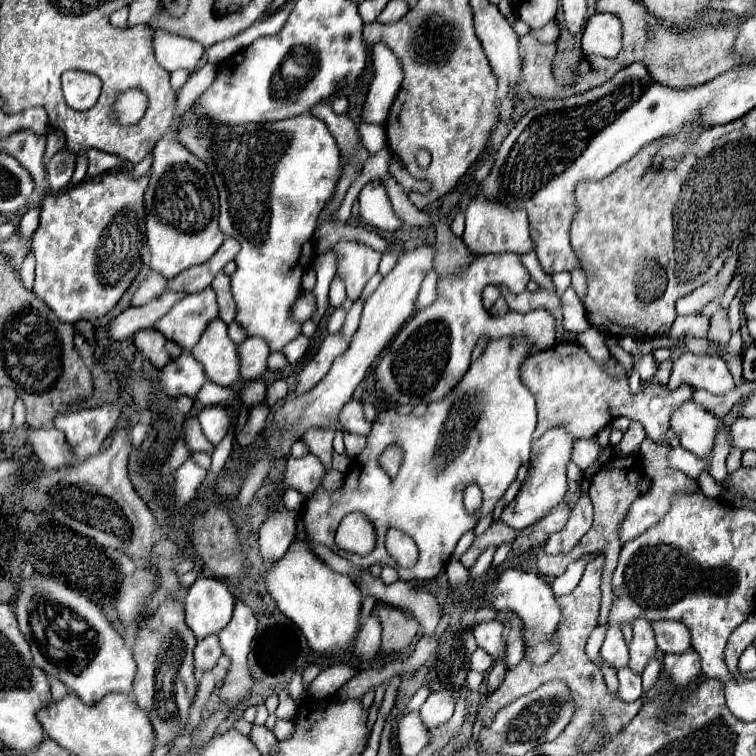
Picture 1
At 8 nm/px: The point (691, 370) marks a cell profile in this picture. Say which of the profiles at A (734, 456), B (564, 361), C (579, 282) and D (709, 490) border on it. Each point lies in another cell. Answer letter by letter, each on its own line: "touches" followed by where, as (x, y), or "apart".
A: apart
B: touches (679, 386)
C: apart
D: apart

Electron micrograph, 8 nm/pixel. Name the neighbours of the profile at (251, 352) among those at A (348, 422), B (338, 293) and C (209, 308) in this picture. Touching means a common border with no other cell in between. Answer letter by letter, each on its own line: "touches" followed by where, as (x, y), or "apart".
A: apart
B: apart
C: apart

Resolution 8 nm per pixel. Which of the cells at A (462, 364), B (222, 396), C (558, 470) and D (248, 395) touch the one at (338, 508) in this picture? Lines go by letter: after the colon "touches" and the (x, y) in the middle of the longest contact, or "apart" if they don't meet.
A: touches (516, 335)
B: apart
C: touches (529, 451)
D: apart

